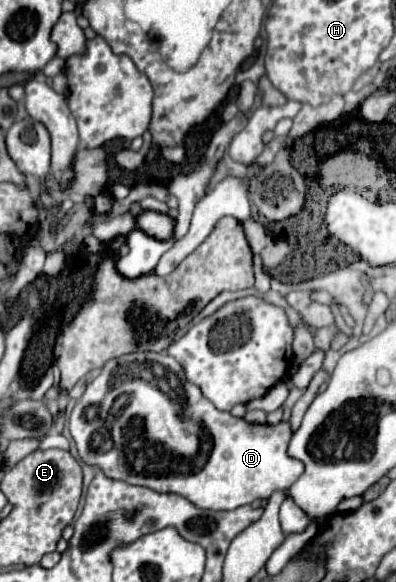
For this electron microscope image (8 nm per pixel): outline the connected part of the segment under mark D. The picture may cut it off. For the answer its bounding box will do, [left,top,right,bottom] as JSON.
[69,352,303,510]

